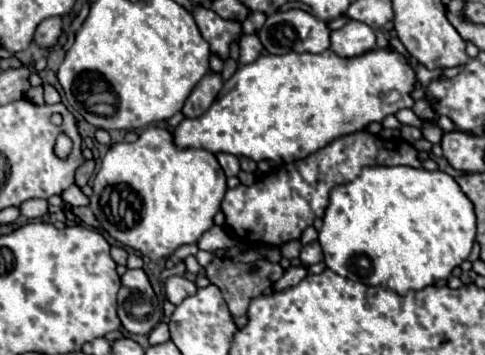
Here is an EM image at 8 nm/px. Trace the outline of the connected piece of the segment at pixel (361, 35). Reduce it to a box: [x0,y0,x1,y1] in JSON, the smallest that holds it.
[330,20,376,58]

